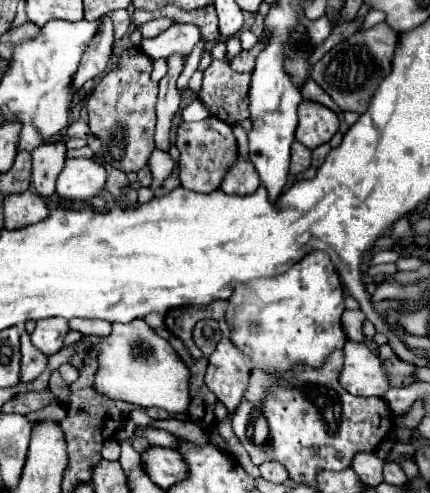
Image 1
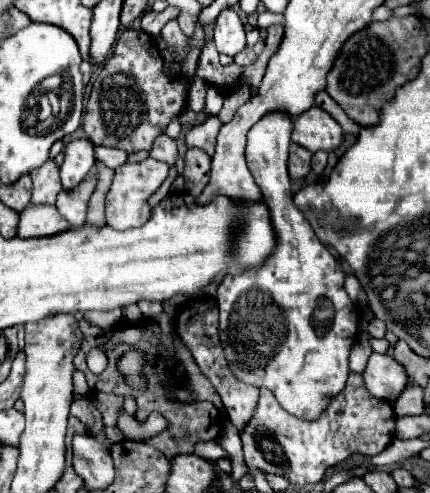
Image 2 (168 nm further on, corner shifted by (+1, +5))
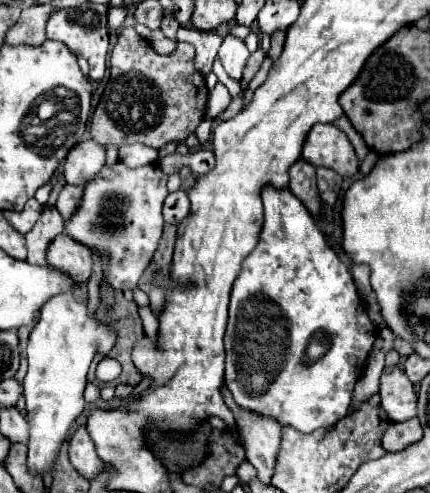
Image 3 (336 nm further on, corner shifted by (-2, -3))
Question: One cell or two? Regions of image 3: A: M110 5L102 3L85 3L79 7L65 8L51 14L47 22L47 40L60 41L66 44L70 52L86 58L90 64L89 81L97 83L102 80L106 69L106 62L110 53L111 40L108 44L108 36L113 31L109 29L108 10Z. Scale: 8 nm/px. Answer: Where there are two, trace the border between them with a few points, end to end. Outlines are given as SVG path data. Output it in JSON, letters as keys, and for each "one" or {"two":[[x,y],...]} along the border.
{"A":"one"}

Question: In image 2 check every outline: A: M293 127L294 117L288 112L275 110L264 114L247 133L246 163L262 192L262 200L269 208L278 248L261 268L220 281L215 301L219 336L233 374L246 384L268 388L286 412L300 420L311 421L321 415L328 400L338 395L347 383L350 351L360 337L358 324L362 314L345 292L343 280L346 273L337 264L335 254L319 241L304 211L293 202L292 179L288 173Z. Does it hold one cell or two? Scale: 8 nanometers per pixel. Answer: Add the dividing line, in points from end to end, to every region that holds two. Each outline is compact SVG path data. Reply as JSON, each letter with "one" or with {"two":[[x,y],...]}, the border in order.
{"A":"one"}

